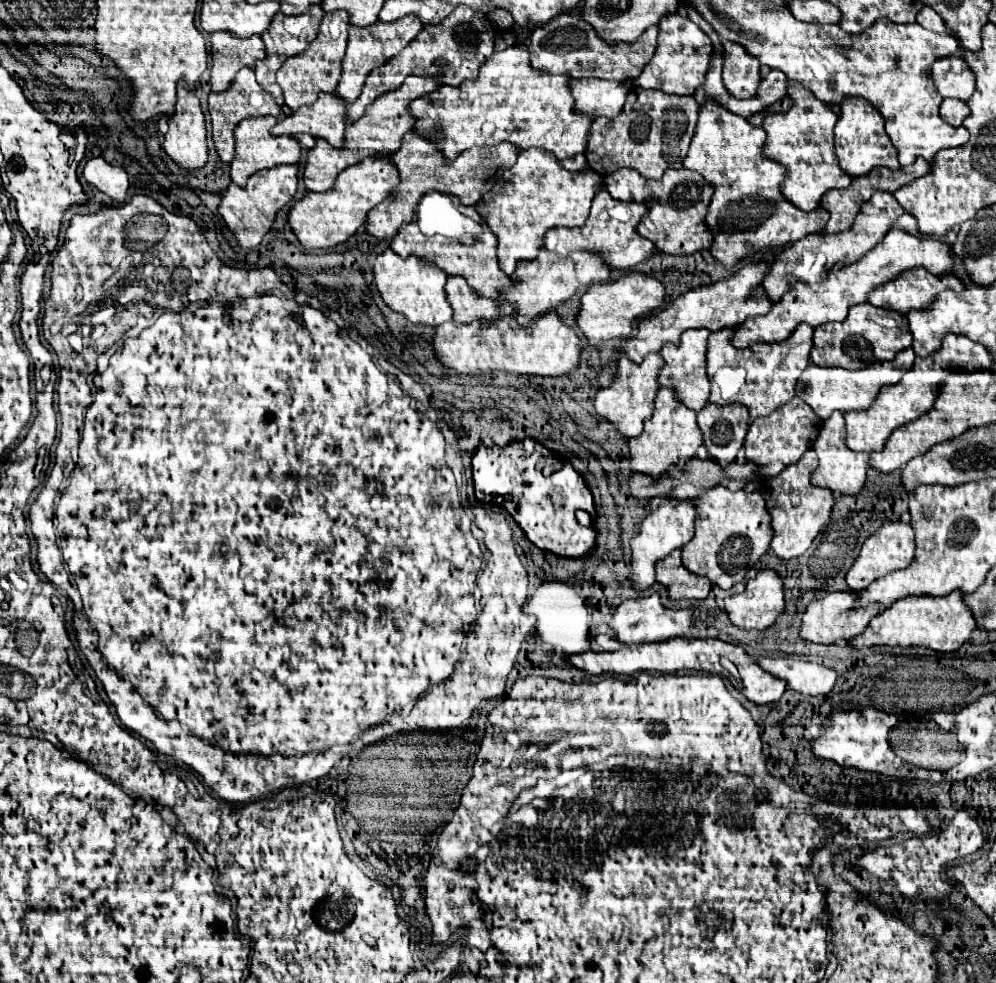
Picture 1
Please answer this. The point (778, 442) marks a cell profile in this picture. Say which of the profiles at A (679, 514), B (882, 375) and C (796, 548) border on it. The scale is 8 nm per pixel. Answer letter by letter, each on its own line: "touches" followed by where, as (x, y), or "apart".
A: apart
B: touches (809, 406)
C: touches (788, 465)

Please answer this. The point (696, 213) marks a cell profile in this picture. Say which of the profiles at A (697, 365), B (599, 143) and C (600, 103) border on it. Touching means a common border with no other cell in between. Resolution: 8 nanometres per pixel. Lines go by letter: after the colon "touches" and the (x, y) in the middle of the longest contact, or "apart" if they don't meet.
A: apart
B: touches (641, 174)
C: apart

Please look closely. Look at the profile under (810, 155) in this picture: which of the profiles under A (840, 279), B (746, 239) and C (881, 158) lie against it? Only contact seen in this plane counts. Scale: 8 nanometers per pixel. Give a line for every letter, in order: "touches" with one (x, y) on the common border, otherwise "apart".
A: apart
B: touches (785, 177)
C: touches (835, 151)

